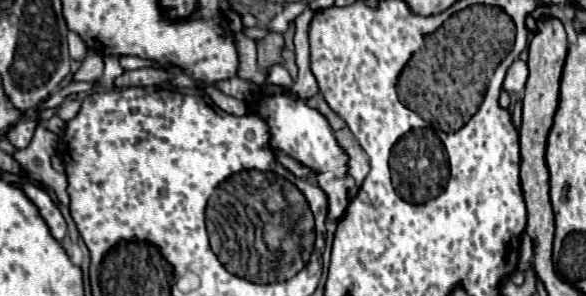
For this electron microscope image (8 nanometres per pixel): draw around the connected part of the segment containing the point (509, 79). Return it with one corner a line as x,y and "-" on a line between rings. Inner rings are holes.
516,59
516,61
510,65
508,73
506,73
504,89
506,89
510,95
518,95
518,93
524,91
526,79
528,79
528,65
526,65
526,61

